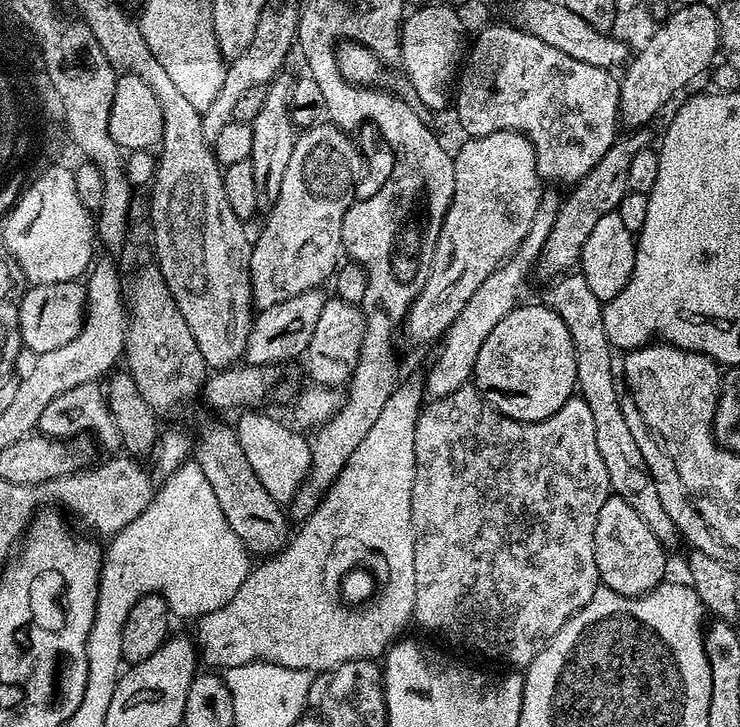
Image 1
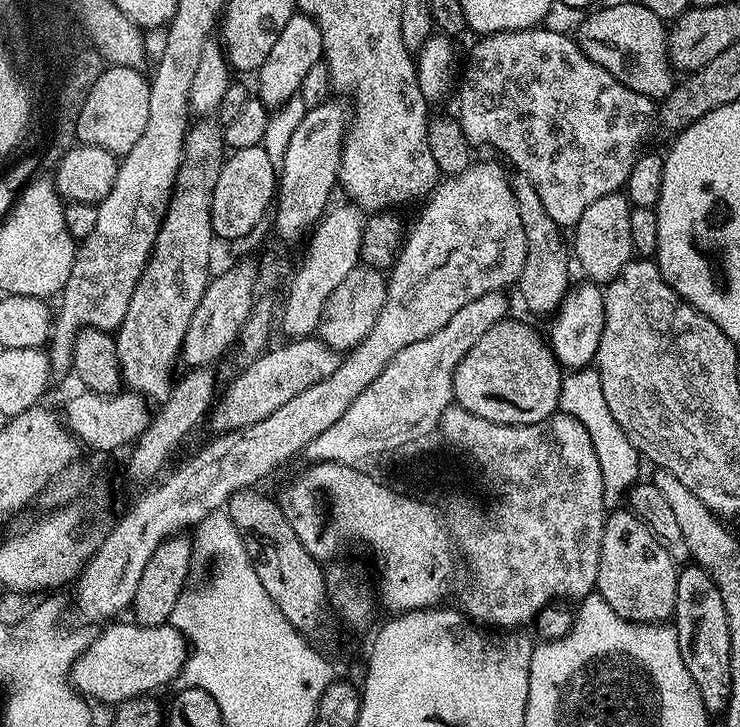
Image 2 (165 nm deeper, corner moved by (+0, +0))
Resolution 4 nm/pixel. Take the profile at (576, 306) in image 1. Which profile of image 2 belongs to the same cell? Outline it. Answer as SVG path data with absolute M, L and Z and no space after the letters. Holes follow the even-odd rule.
M516 174L511 177L510 183L514 202L518 206L518 218L522 218L522 230L526 234L526 262L522 266L518 281L520 296L530 311L552 314L569 295L570 244L566 239L565 229L558 222L554 222L550 214L546 214L546 206L542 206L542 198L538 198L538 190L534 190L530 178Z

